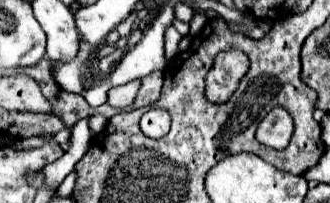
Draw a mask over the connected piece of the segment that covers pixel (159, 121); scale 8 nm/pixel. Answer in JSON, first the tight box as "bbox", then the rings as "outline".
{"bbox":[140,109,171,138],"outline":[[[150,109],[143,114],[140,120],[140,128],[143,133],[151,138],[165,136],[171,126],[169,113],[163,109]]]}

